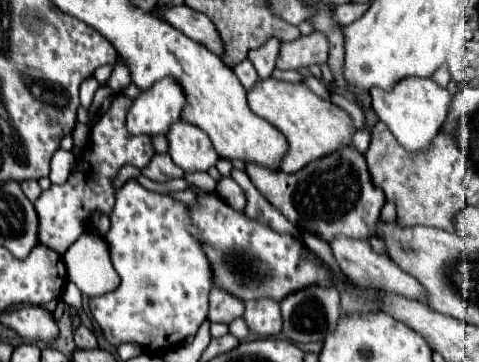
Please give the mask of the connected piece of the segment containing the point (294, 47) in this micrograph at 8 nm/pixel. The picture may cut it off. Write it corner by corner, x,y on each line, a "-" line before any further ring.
322,32
300,36
296,42
282,42
276,68
298,70
310,64
324,64
328,60
328,50
328,38

